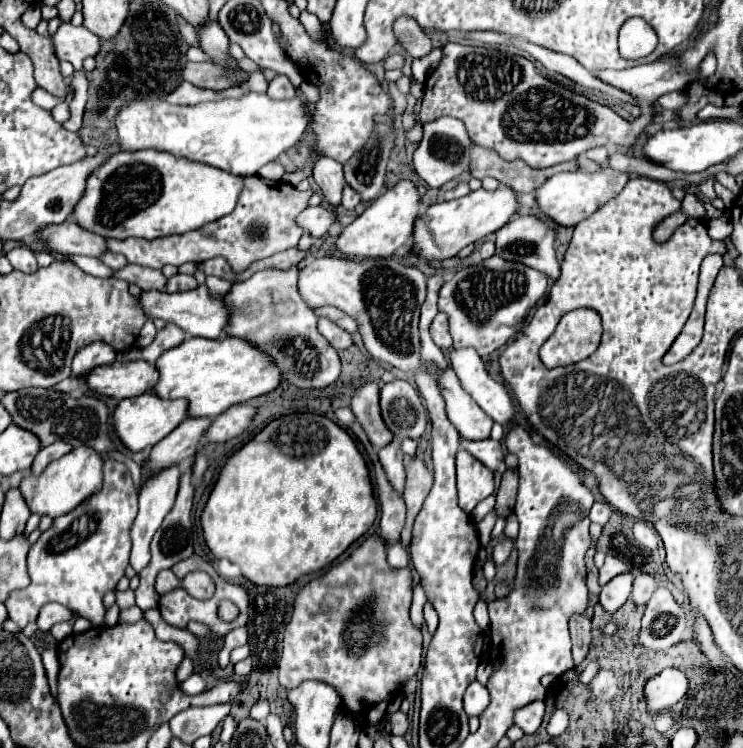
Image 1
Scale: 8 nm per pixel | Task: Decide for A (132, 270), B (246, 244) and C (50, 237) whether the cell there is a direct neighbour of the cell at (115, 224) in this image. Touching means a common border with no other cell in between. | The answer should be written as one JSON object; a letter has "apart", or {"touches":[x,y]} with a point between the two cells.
{"A":"apart","B":{"touches":[185,232]},"C":{"touches":[88,229]}}

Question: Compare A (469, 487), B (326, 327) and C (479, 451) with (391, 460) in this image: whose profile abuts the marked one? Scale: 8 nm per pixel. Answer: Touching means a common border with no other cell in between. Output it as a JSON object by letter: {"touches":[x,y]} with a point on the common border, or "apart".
{"A":"apart","B":"apart","C":"apart"}

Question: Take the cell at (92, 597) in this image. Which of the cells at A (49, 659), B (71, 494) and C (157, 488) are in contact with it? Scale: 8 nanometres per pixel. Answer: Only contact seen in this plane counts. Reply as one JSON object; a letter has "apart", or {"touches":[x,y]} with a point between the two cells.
{"A":"apart","B":{"touches":[88,497]},"C":{"touches":[130,527]}}

